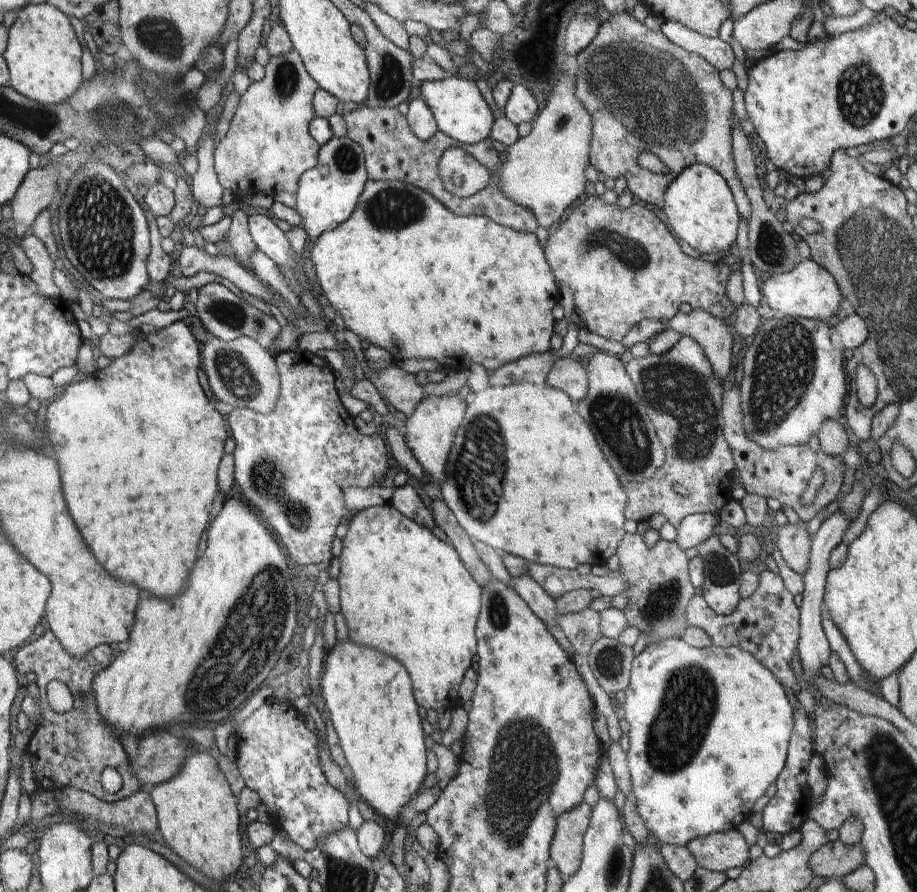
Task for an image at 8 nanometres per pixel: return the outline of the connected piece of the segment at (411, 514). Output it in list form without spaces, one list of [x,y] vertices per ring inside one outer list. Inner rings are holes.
[[[394,486],[392,489],[391,503],[398,512],[402,512],[406,518],[414,520],[416,524],[422,524],[430,532],[436,528],[436,523],[430,509],[426,508],[420,496],[413,486]]]

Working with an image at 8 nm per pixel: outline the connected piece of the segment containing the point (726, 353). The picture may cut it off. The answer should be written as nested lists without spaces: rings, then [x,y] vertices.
[[[694,310],[688,314],[678,312],[664,328],[674,330],[680,336],[692,338],[704,352],[714,374],[721,381],[732,368],[733,340],[729,326],[720,318],[710,316],[705,310]]]

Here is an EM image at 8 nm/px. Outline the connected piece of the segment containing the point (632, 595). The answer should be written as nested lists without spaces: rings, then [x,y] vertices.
[[[624,534],[617,547],[619,560],[618,574],[626,580],[626,592],[622,596],[627,599],[623,612],[626,626],[635,626],[642,636],[646,636],[649,644],[681,638],[686,624],[686,608],[695,596],[695,587],[689,580],[689,560],[685,551],[675,541],[658,540],[655,546],[648,548],[640,534]]]

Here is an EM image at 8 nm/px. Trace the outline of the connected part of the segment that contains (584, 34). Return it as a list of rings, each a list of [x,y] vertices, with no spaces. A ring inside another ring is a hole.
[[[576,14],[570,20],[565,34],[564,50],[566,54],[576,57],[578,52],[582,52],[596,38],[600,26],[598,18]]]

